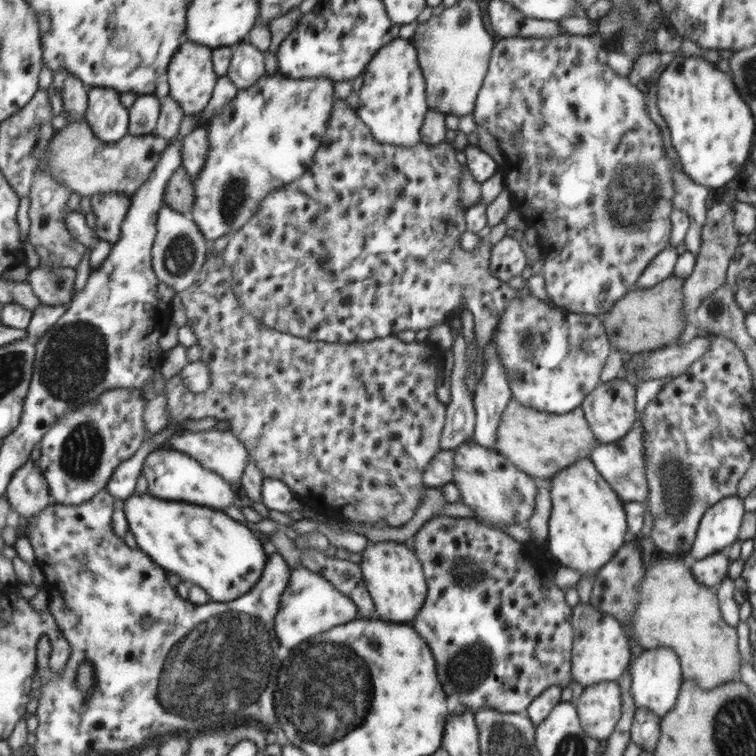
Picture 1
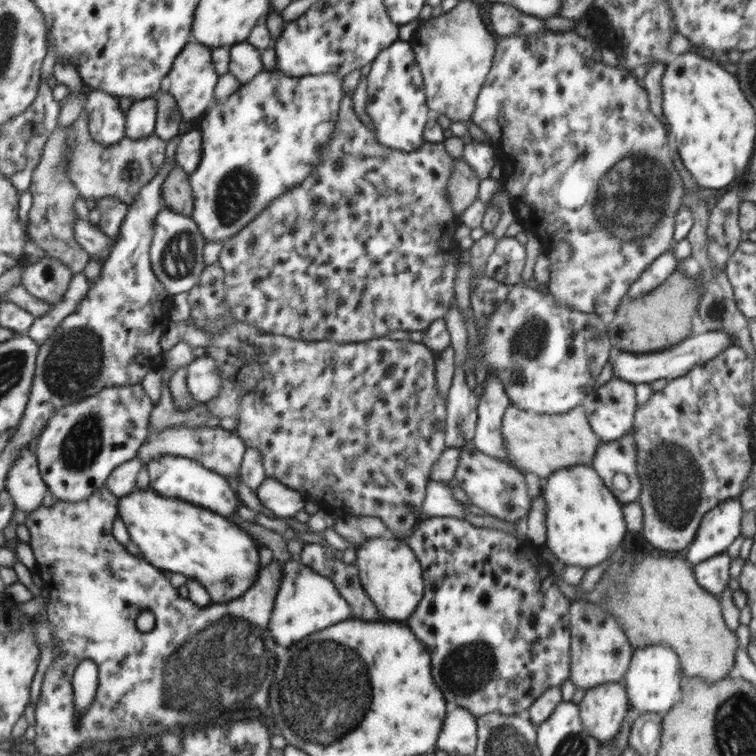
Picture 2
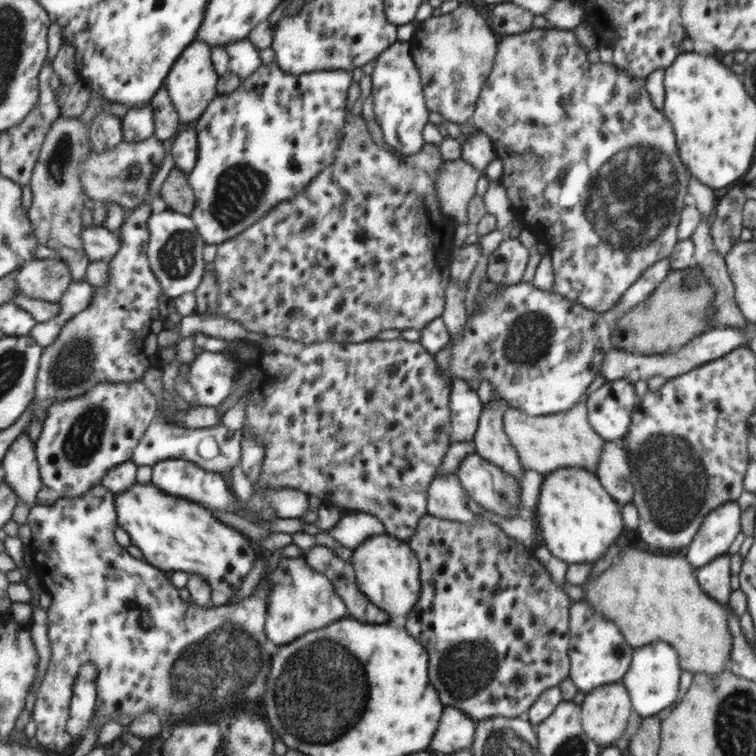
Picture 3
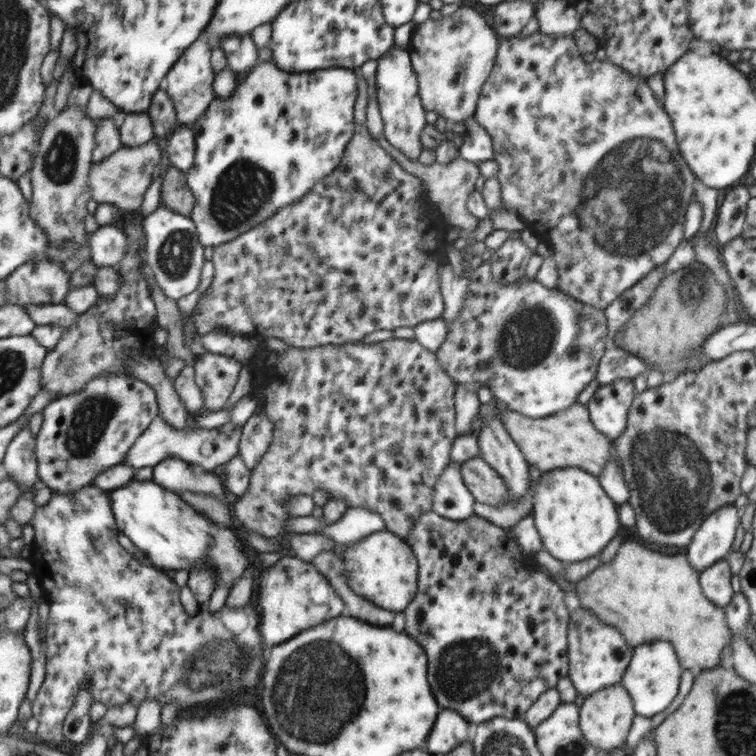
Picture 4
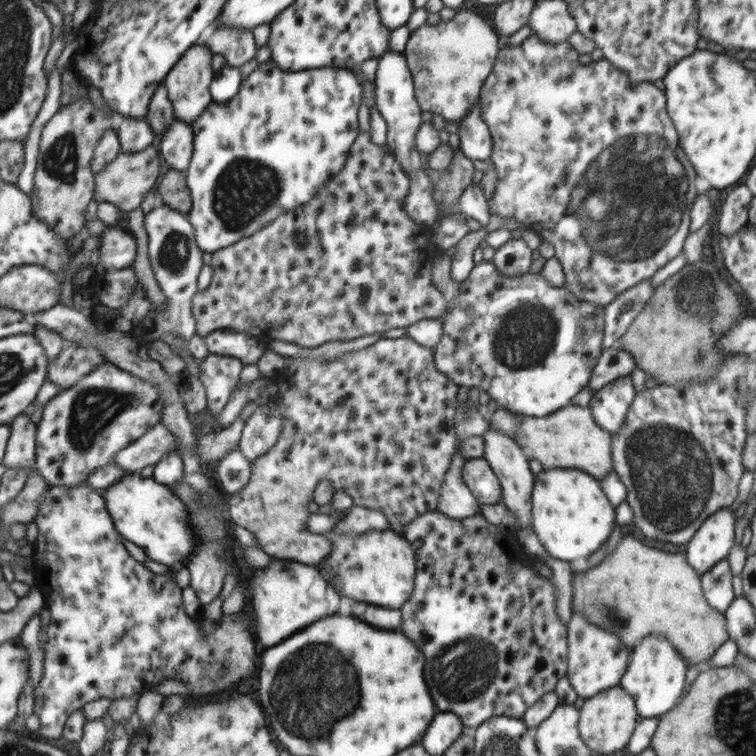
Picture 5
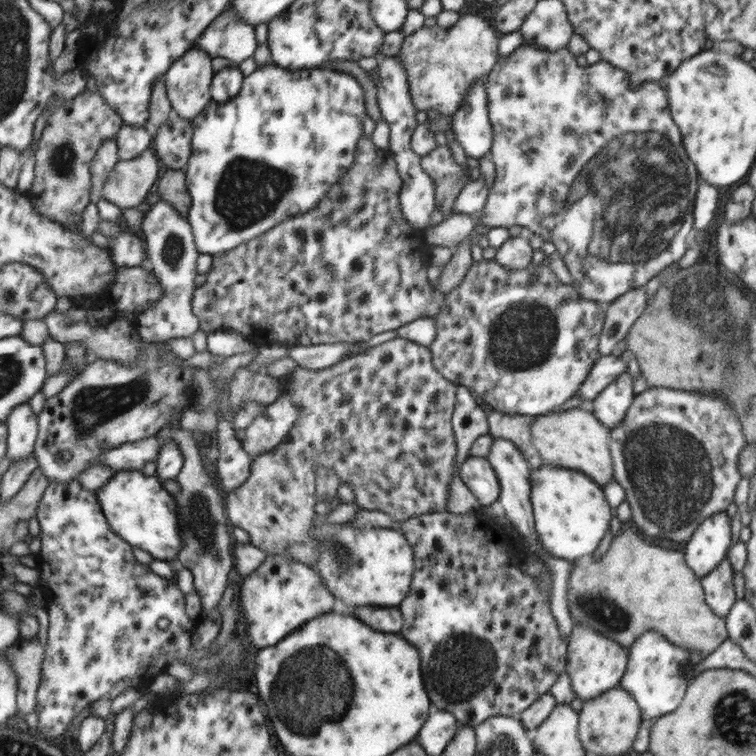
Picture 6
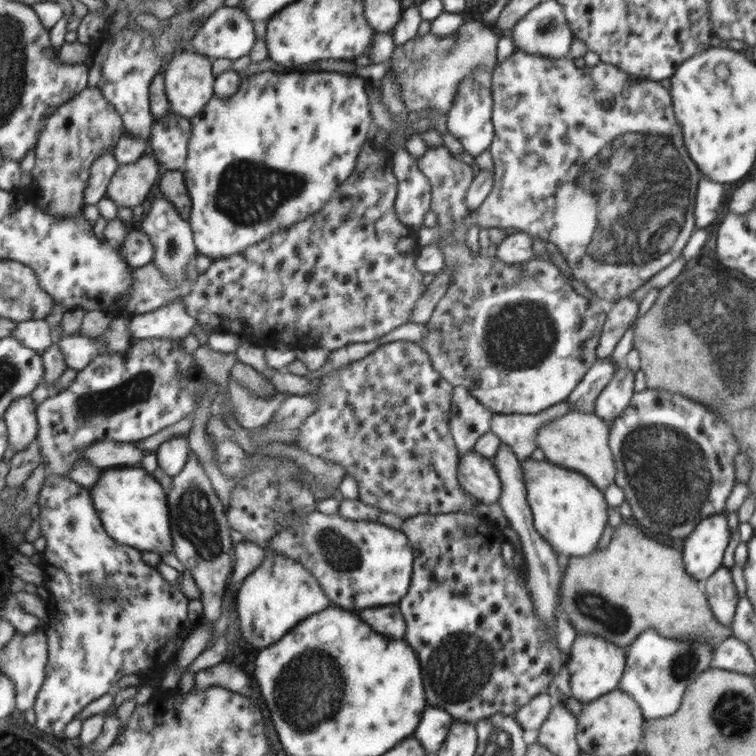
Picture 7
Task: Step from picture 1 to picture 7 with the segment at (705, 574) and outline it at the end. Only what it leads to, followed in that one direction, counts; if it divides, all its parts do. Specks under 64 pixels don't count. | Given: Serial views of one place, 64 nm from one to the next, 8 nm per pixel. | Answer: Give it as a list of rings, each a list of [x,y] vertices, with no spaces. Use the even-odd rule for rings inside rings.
[[[724,566],[706,580],[707,602],[720,624],[731,628],[739,595],[732,580],[731,568]]]

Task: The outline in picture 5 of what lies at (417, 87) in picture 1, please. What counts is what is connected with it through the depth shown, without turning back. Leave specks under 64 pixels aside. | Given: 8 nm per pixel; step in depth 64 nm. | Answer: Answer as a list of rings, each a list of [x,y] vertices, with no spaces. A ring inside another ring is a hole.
[[[384,52],[383,56],[378,58],[378,67],[376,71],[375,96],[376,107],[382,118],[388,125],[387,145],[396,154],[399,162],[402,163],[403,170],[407,174],[412,174],[411,192],[407,196],[408,215],[416,223],[422,223],[432,227],[438,221],[438,204],[434,199],[434,184],[422,170],[422,154],[415,146],[415,137],[419,127],[423,124],[421,118],[422,110],[415,98],[414,78],[408,68],[408,60],[403,52]]]

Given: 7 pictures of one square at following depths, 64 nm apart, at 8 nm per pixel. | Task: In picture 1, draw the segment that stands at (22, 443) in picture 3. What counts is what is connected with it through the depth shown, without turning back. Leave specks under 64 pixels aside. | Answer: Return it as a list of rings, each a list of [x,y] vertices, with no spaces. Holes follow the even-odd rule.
[[[34,460],[28,461],[26,466],[16,473],[6,495],[13,509],[29,519],[40,516],[44,509],[54,503],[47,475],[40,463]]]

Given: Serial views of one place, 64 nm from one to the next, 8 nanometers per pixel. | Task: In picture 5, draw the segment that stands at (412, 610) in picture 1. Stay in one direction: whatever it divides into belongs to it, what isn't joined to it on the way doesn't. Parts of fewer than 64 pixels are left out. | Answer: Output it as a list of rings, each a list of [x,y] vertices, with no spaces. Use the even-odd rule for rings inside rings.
[[[388,528],[360,535],[330,531],[325,536],[335,548],[326,556],[334,575],[328,578],[324,574],[324,577],[346,601],[368,602],[370,605],[398,610],[410,598],[415,586],[416,555],[402,533]]]

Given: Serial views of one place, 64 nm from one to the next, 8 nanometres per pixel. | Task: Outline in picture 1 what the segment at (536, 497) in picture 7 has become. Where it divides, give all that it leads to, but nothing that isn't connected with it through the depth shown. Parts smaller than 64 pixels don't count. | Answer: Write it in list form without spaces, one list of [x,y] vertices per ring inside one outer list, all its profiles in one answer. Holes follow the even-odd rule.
[[[582,458],[550,478],[552,508],[549,516],[548,548],[555,566],[570,567],[580,575],[596,574],[626,536],[626,516],[618,492],[600,474],[591,458]]]

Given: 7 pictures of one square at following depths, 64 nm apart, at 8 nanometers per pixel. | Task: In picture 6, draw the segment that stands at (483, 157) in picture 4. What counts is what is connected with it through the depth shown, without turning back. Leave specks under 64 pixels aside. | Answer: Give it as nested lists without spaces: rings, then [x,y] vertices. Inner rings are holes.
[[[486,78],[472,85],[466,104],[450,118],[456,141],[466,156],[482,158],[493,148],[493,127],[489,121]]]

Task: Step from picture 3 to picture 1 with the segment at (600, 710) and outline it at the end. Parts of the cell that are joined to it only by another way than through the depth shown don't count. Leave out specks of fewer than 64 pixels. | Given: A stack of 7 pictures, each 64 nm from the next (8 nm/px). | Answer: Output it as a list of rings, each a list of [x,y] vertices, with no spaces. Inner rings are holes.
[[[617,681],[584,687],[575,703],[586,734],[603,741],[614,733],[614,728],[622,716],[622,692]]]

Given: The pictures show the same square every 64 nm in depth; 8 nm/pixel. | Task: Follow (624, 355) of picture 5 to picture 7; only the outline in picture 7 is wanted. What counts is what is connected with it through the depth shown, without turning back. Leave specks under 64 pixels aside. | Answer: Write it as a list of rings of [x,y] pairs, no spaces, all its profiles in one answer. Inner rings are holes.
[[[610,358],[600,359],[588,369],[586,377],[567,398],[570,410],[580,410],[584,414],[594,413],[594,402],[602,389],[610,383],[617,365]]]

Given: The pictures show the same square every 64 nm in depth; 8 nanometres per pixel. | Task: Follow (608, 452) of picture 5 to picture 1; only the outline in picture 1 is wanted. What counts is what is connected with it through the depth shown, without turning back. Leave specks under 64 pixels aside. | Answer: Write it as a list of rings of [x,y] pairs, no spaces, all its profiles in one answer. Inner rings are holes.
[[[512,397],[500,416],[496,450],[532,477],[550,479],[567,466],[591,456],[592,444],[598,440],[594,438],[595,434],[592,434],[593,430],[586,419],[581,406],[570,413],[550,414],[524,406],[519,399]]]

